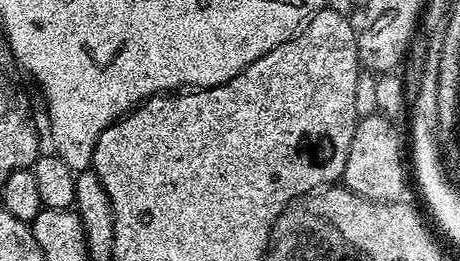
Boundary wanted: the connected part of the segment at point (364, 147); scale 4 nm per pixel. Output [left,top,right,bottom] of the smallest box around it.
[341,115,407,201]

